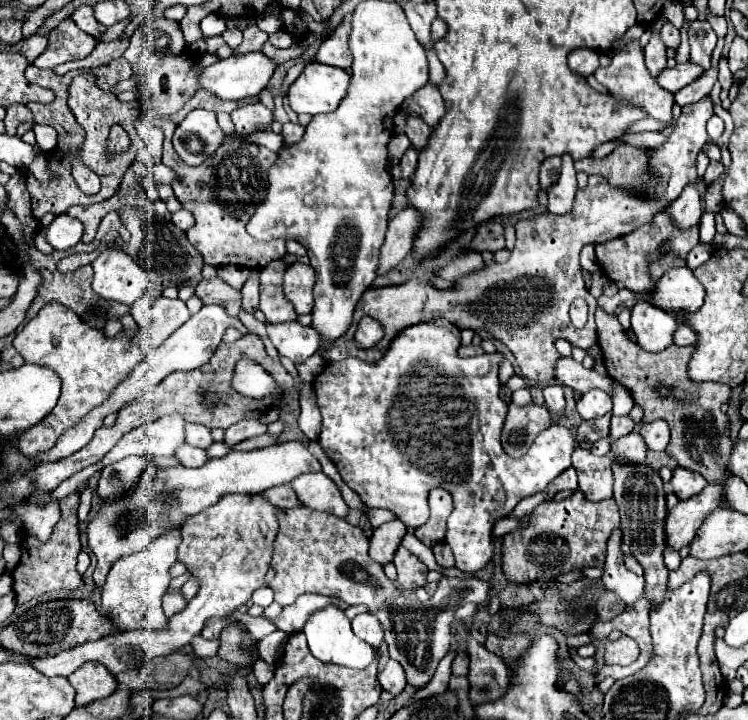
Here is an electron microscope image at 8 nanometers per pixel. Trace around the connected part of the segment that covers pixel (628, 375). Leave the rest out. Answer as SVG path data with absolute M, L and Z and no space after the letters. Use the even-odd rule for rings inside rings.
M600 306L596 308L596 328L608 376L632 392L634 402L644 408L644 422L664 418L670 424L672 440L668 444L668 454L676 458L682 468L700 472L708 482L720 482L722 476L728 474L726 462L732 450L730 420L720 410L720 406L732 396L730 386L714 382L696 384L688 378L688 362L694 354L694 346L672 344L658 354L646 352L626 336L616 314L608 314Z

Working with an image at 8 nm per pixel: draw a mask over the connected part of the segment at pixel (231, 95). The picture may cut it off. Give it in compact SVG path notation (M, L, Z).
M248 52L248 54L242 54L242 56L230 56L226 60L218 60L212 66L206 66L198 74L198 84L200 84L200 90L208 90L222 100L238 102L238 100L260 94L260 90L266 88L274 68L276 68L276 64L272 60L268 60L262 52Z

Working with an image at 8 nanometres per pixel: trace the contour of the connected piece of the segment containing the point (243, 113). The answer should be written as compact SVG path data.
M256 100L256 102L250 102L250 104L238 106L230 116L232 116L232 122L234 122L238 134L250 134L258 126L270 124L272 110L268 110L260 100Z

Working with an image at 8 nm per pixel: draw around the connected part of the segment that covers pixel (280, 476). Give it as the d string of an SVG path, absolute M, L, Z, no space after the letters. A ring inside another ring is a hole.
M302 442L272 444L272 446L250 450L250 452L230 452L224 458L212 458L202 468L178 466L178 468L168 468L162 472L148 468L142 474L138 490L130 498L100 506L98 516L90 520L86 528L88 544L92 552L98 556L98 566L94 570L96 590L102 590L108 568L112 566L114 560L146 548L152 538L166 532L166 528L170 528L172 524L174 526L182 524L186 516L202 512L204 508L216 504L226 494L258 494L264 488L288 484L290 480L306 472L320 472L320 462L308 452L306 444ZM142 492L158 500L154 502L156 510L148 510L148 512L142 510Z

